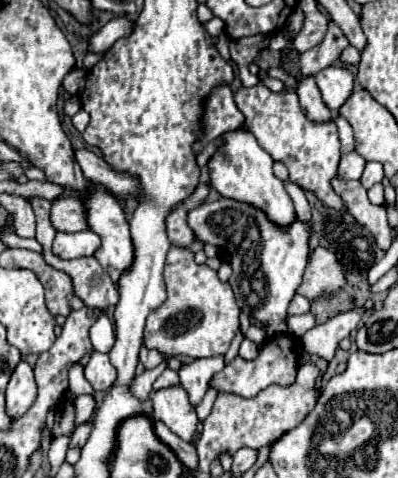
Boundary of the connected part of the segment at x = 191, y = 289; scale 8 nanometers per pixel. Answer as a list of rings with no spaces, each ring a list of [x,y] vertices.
[[[171,248],[165,262],[167,300],[147,316],[145,346],[163,356],[209,358],[223,356],[239,330],[239,306],[227,282],[217,278],[217,272],[207,264],[195,264],[193,252],[187,248]]]

